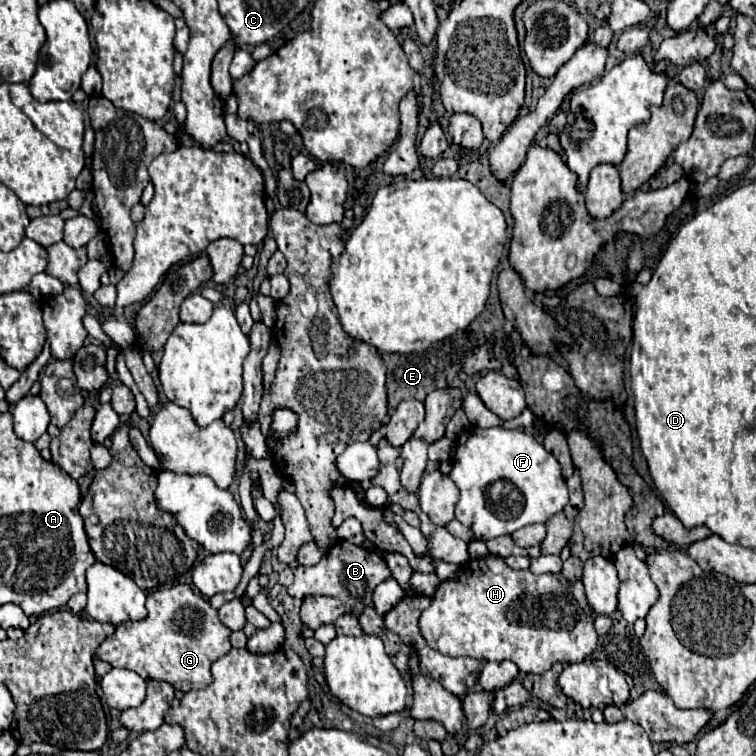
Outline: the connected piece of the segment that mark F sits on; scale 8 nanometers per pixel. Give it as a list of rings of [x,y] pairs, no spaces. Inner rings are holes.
[[[474,427],[472,433],[462,433],[456,445],[450,479],[460,489],[456,519],[462,525],[470,527],[474,537],[482,541],[500,535],[512,535],[516,529],[526,527],[530,523],[546,523],[568,503],[568,489],[566,481],[562,479],[558,461],[554,459],[554,455],[546,453],[546,449],[534,437],[522,433],[520,429],[508,431],[504,427],[490,427],[490,429]],[[498,479],[510,481],[522,493],[524,509],[520,513],[520,519],[500,519],[486,507],[484,489]]]

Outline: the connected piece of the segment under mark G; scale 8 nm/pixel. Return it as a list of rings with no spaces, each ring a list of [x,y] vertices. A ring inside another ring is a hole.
[[[184,583],[152,591],[146,599],[146,609],[146,619],[118,625],[114,635],[106,637],[96,649],[96,659],[104,659],[112,667],[132,669],[146,681],[168,681],[180,691],[206,689],[212,683],[210,665],[232,649],[228,641],[232,631],[222,625],[218,611]]]

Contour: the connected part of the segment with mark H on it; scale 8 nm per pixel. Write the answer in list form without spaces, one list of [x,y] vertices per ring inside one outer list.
[[[488,555],[484,559],[472,559],[468,561],[466,565],[460,567],[458,571],[458,577],[456,579],[448,579],[448,581],[442,581],[440,587],[436,589],[434,593],[434,599],[432,599],[432,605],[428,609],[422,611],[420,615],[420,621],[418,621],[418,627],[420,627],[420,633],[422,637],[426,639],[426,643],[440,651],[442,655],[450,655],[450,657],[462,657],[462,655],[468,655],[468,657],[474,657],[474,659],[484,659],[484,661],[504,661],[504,659],[510,659],[512,663],[518,665],[520,673],[534,673],[534,675],[542,675],[546,673],[554,663],[580,663],[584,661],[588,655],[592,655],[592,651],[596,649],[596,643],[598,643],[598,635],[594,631],[594,625],[592,625],[592,609],[586,601],[586,595],[584,595],[584,585],[582,581],[568,581],[562,573],[546,573],[546,575],[534,575],[530,571],[514,571],[510,569],[502,557],[498,555]]]

